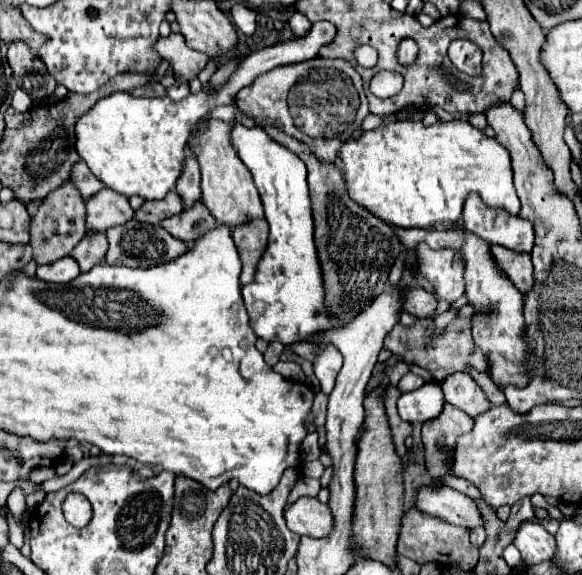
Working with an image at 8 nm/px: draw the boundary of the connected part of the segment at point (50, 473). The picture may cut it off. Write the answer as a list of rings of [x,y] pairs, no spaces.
[[[51,466],[49,468],[40,468],[35,471],[33,471],[30,476],[29,480],[36,482],[36,483],[41,483],[44,480],[51,479],[57,477],[56,474],[56,469],[55,466]]]

